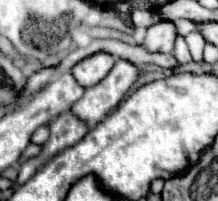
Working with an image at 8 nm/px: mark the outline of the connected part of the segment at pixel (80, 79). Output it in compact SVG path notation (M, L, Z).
M94 54L86 60L82 60L80 64L76 64L72 68L72 76L76 78L76 82L84 88L90 88L90 86L96 86L100 80L104 80L104 76L112 70L112 64L114 64L114 56L110 54Z

